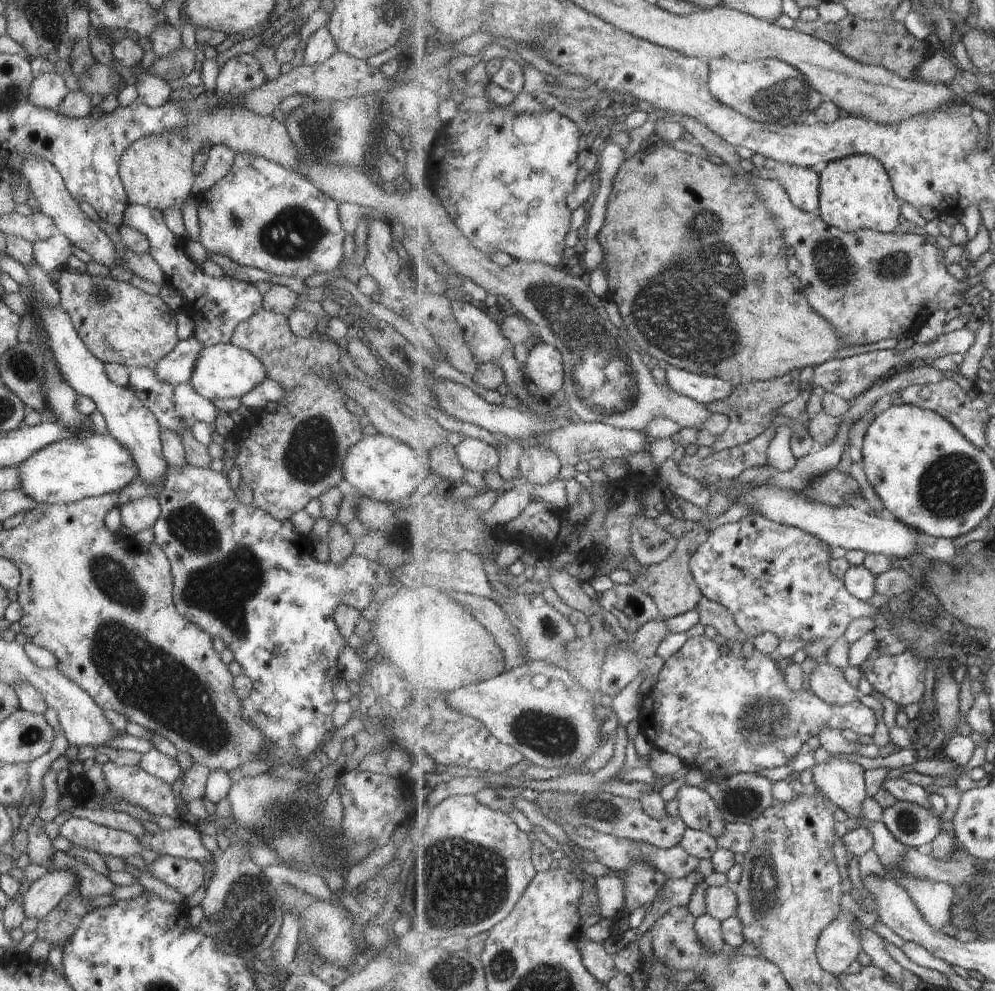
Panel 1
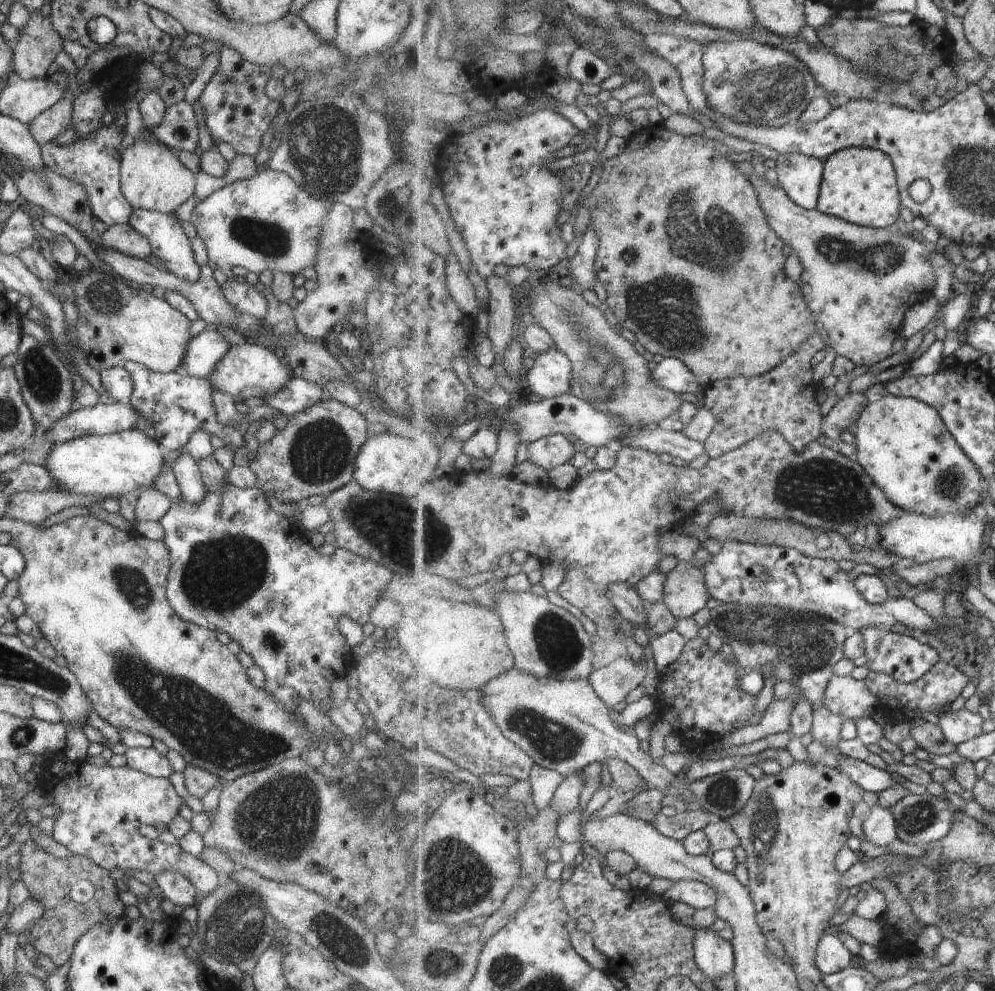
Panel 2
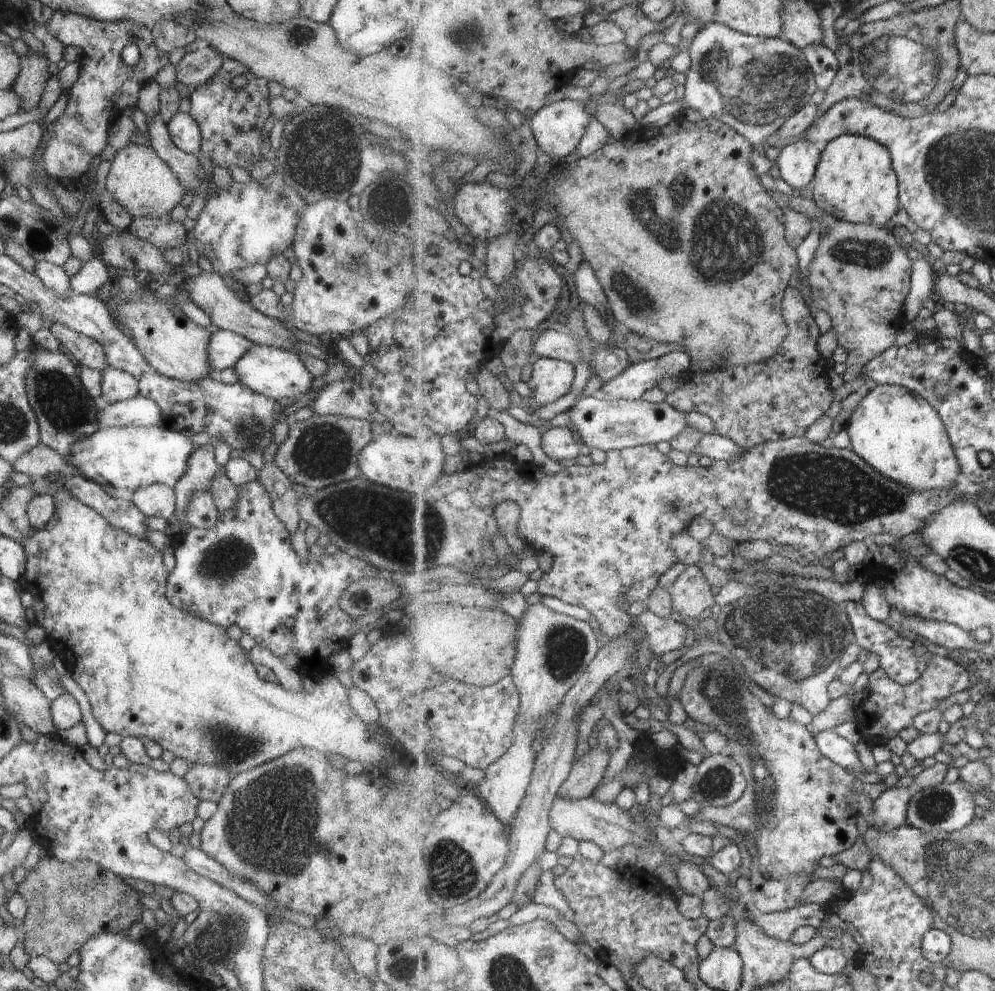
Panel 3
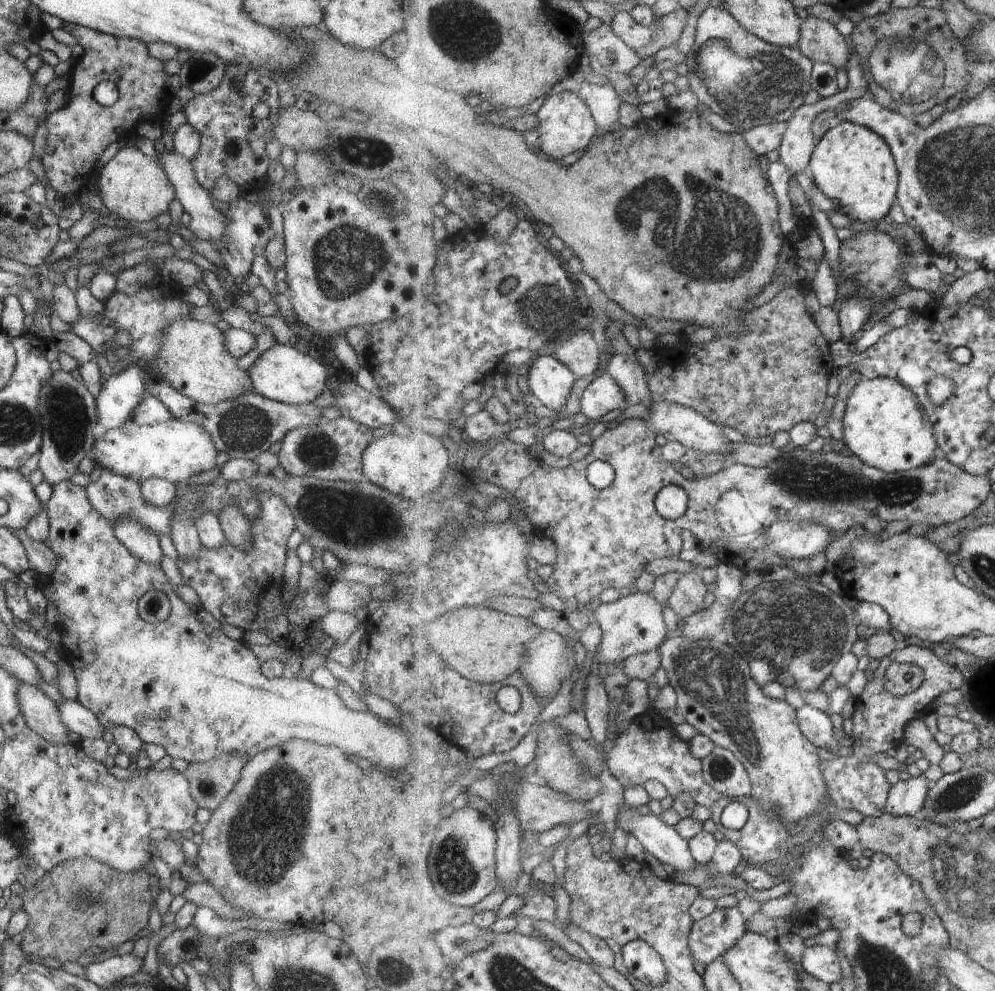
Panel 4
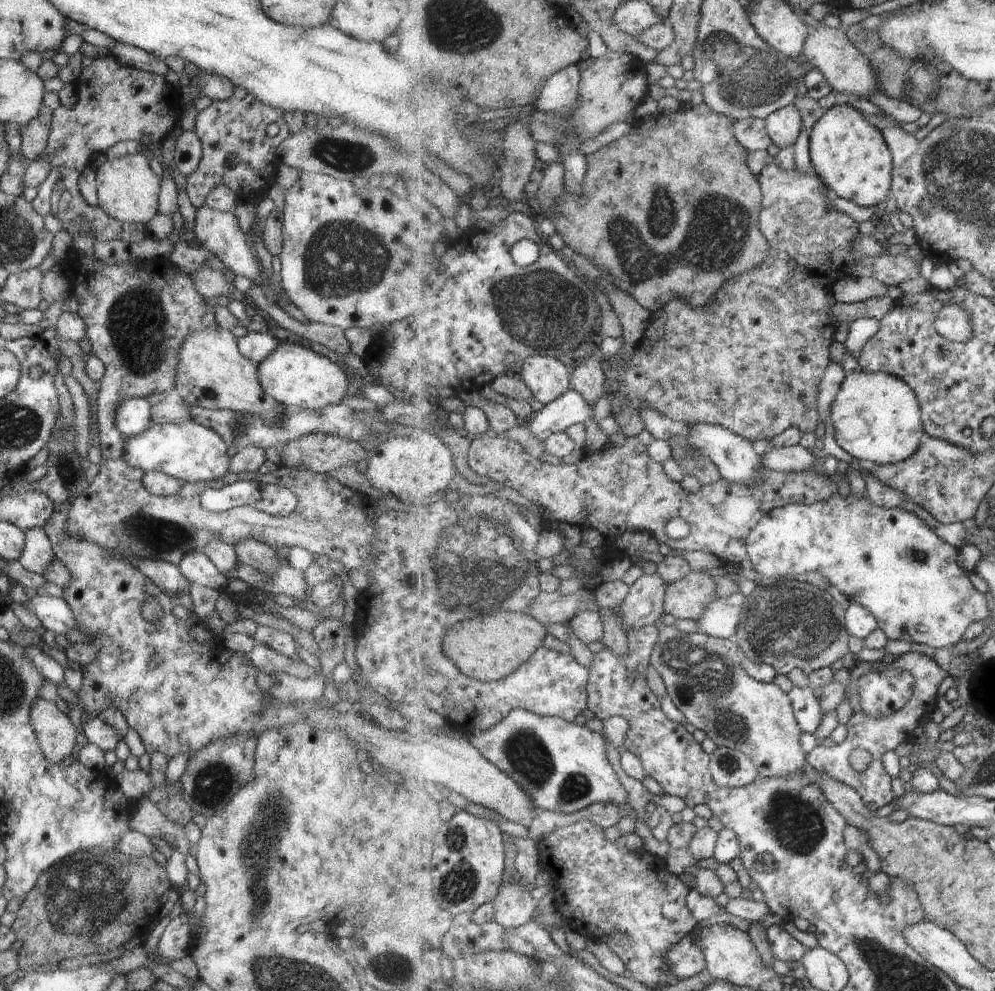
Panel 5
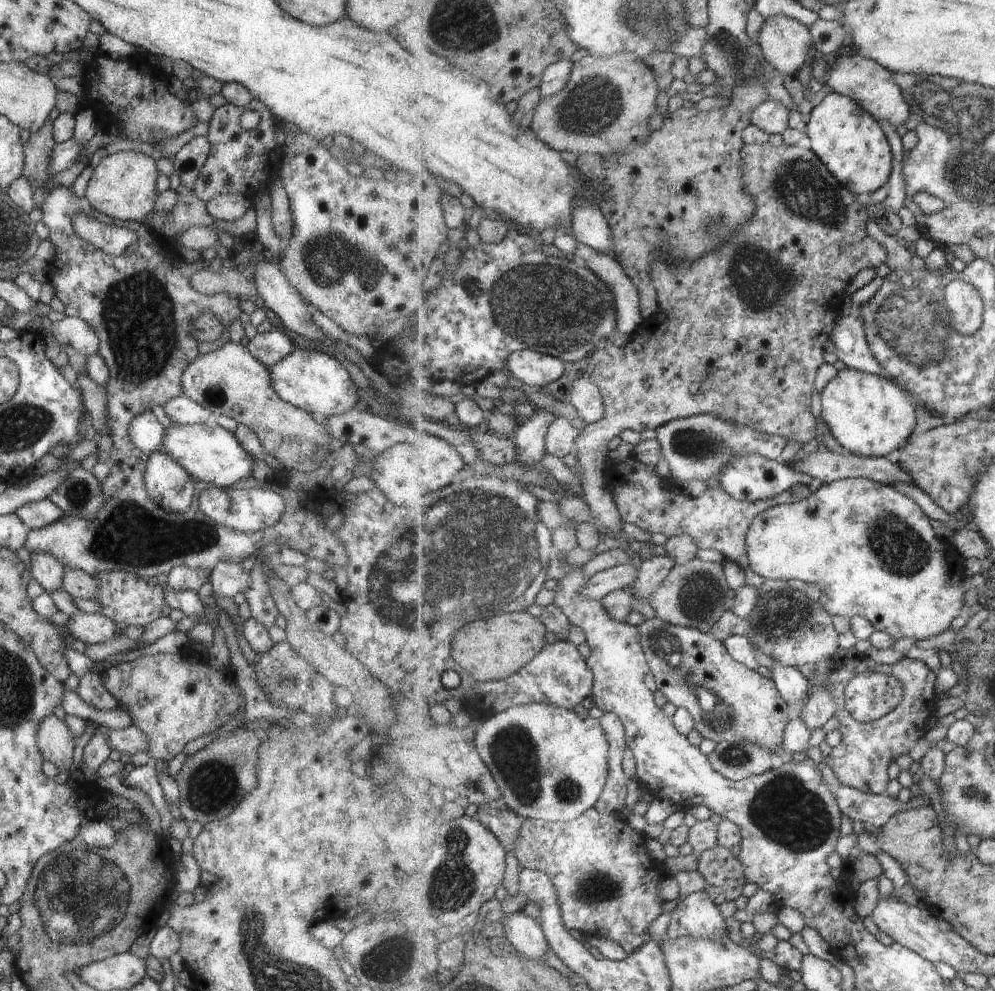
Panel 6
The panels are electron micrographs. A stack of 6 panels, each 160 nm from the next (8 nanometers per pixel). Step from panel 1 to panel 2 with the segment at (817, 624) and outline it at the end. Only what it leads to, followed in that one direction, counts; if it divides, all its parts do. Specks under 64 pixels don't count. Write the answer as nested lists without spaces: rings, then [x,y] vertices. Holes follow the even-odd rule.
[[[727,539],[723,544],[721,544],[721,550],[716,555],[711,555],[708,561],[705,561],[703,565],[700,565],[701,570],[704,572],[706,578],[706,584],[708,586],[708,591],[711,598],[720,600],[722,603],[737,603],[738,605],[743,606],[756,606],[756,607],[777,607],[778,609],[795,611],[798,613],[809,613],[816,614],[817,616],[832,620],[834,623],[845,627],[849,631],[862,631],[867,627],[884,627],[888,628],[889,626],[893,626],[893,624],[904,624],[906,626],[912,626],[912,628],[916,628],[921,632],[925,632],[927,630],[929,633],[935,633],[942,631],[941,625],[937,626],[937,621],[923,608],[919,608],[912,599],[901,598],[901,597],[889,597],[883,604],[872,605],[868,600],[865,600],[864,596],[861,596],[861,593],[856,589],[856,584],[849,580],[849,576],[847,573],[840,567],[838,562],[829,560],[829,559],[820,559],[820,558],[809,558],[805,556],[799,550],[794,549],[793,547],[782,547],[782,546],[769,546],[769,545],[758,545],[751,543],[744,543],[735,539]]]

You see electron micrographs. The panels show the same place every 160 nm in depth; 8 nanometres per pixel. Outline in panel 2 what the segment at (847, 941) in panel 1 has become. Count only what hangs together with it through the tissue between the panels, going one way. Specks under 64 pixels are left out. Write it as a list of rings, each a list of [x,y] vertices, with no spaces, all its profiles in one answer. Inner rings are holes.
[[[837,933],[823,936],[816,952],[816,965],[824,975],[832,975],[851,967],[851,960],[853,956],[849,948],[839,940]]]

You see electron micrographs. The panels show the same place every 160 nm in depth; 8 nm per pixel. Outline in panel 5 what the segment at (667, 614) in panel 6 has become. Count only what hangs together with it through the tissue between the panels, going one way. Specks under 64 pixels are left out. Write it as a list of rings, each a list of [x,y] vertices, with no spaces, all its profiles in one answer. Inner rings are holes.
[[[691,571],[685,578],[668,585],[664,610],[679,621],[700,619],[719,597],[715,580],[704,571]]]

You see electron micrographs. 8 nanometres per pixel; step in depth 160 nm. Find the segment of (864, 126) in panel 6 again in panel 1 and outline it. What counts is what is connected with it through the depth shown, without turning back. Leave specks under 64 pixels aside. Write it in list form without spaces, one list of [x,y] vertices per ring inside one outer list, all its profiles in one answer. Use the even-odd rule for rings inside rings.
[[[853,155],[833,161],[819,169],[820,212],[819,216],[832,227],[846,233],[871,229],[892,233],[902,222],[901,200],[896,195],[892,180],[884,164],[874,156]]]

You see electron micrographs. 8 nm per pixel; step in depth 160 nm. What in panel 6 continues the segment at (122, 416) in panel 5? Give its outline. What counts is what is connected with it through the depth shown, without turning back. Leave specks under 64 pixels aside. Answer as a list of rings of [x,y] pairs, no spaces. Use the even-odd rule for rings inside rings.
[[[149,409],[137,413],[129,421],[129,440],[144,453],[153,453],[163,438],[164,428]]]

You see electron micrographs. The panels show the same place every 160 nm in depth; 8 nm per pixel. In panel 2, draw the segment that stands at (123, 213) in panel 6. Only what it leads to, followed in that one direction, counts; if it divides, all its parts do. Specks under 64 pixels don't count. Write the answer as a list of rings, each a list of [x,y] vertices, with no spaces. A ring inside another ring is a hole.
[[[136,138],[122,150],[119,162],[120,191],[133,209],[172,214],[193,194],[196,174],[185,168],[163,143]]]

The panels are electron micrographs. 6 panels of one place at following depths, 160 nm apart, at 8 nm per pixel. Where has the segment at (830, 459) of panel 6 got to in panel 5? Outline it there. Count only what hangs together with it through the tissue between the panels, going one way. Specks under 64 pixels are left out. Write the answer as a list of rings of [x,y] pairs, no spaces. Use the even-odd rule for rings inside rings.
[[[801,445],[775,447],[761,455],[762,464],[768,469],[790,473],[808,471],[814,468],[815,454]]]

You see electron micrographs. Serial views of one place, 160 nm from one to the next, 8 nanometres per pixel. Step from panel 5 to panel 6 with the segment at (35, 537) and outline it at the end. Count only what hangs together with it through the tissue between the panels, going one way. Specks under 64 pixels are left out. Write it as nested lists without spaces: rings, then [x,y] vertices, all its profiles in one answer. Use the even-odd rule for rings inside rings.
[[[43,551],[29,552],[30,576],[45,590],[61,590],[61,579],[64,566],[51,555]]]

